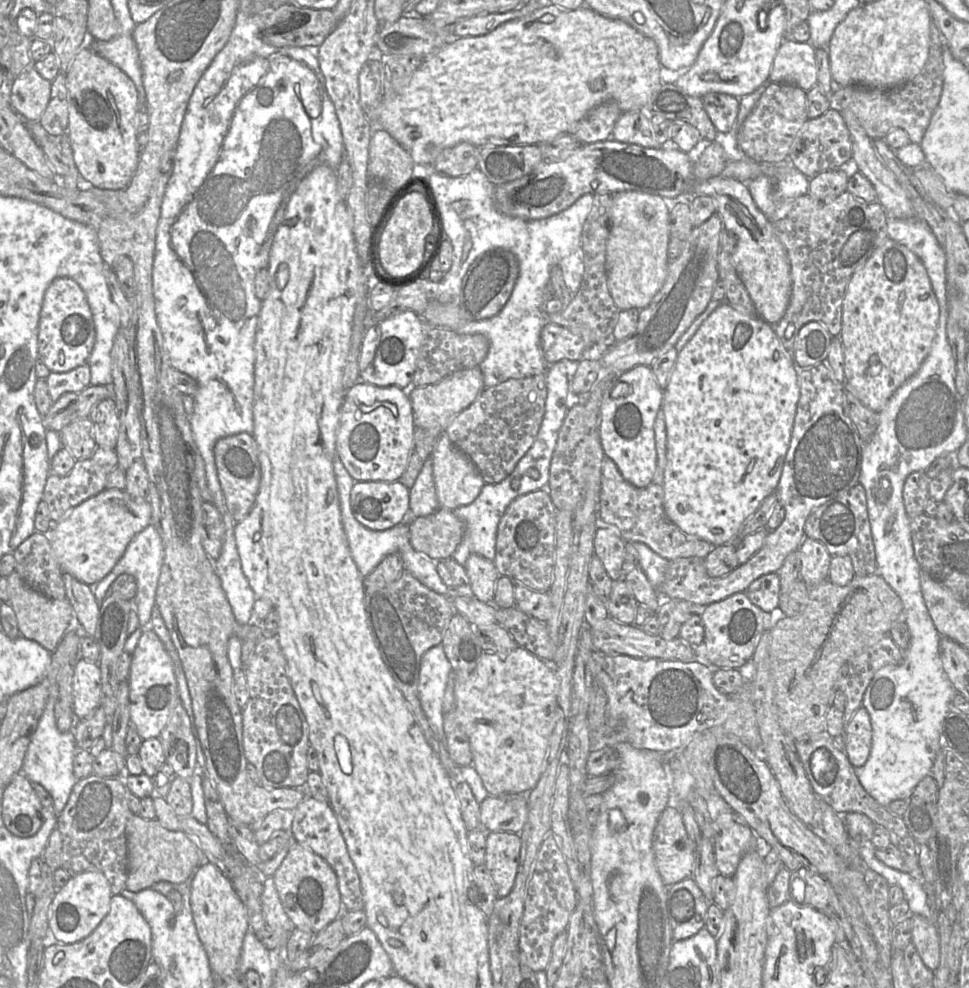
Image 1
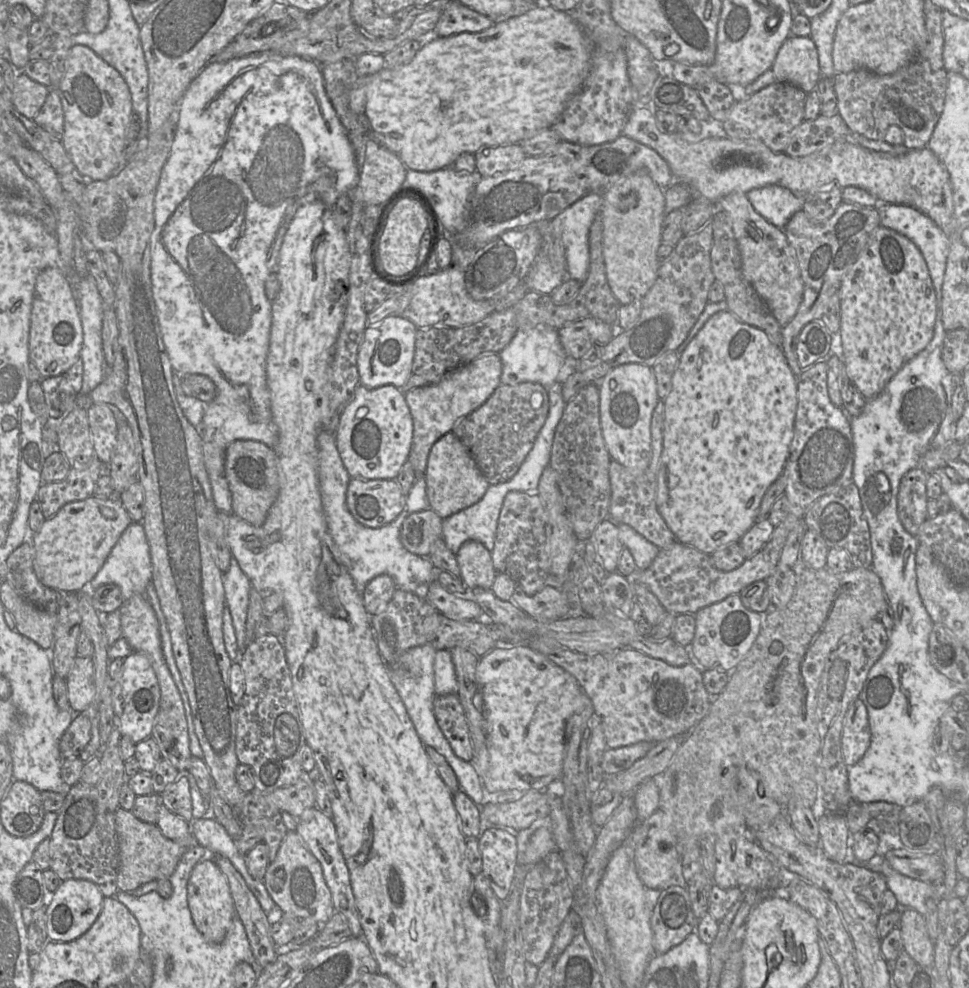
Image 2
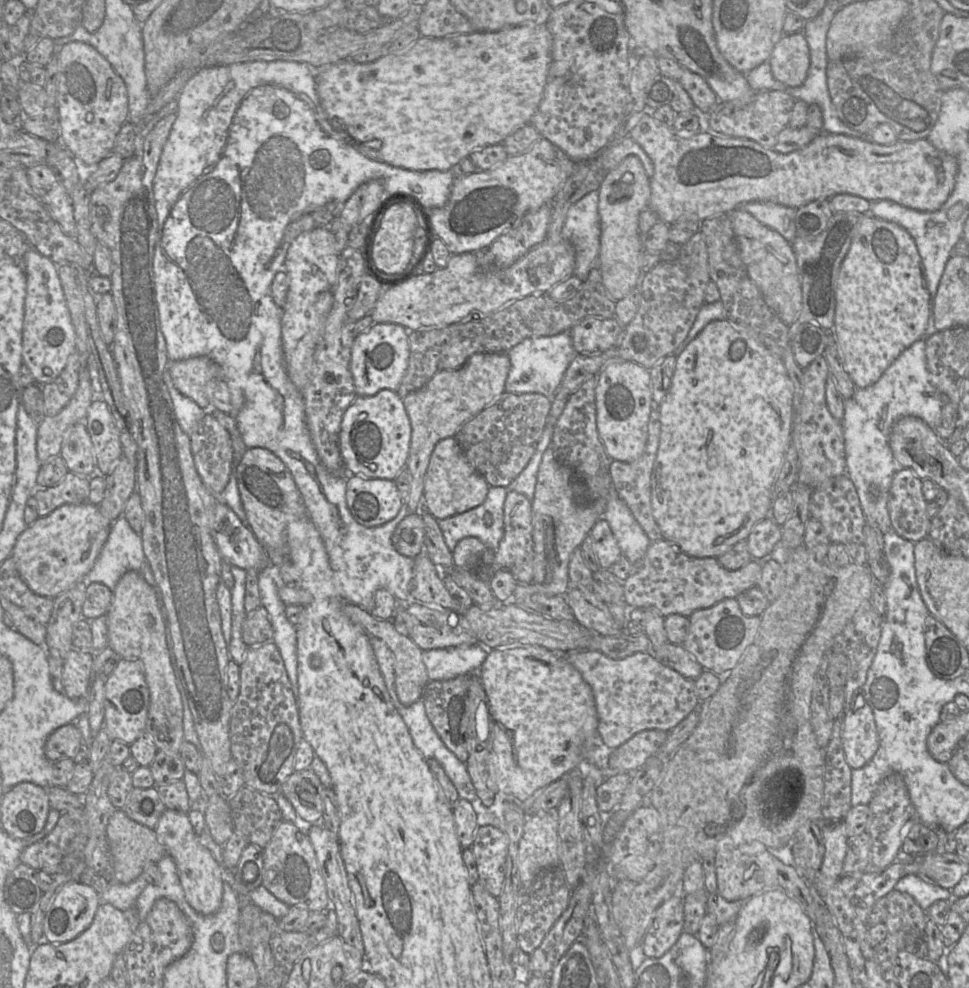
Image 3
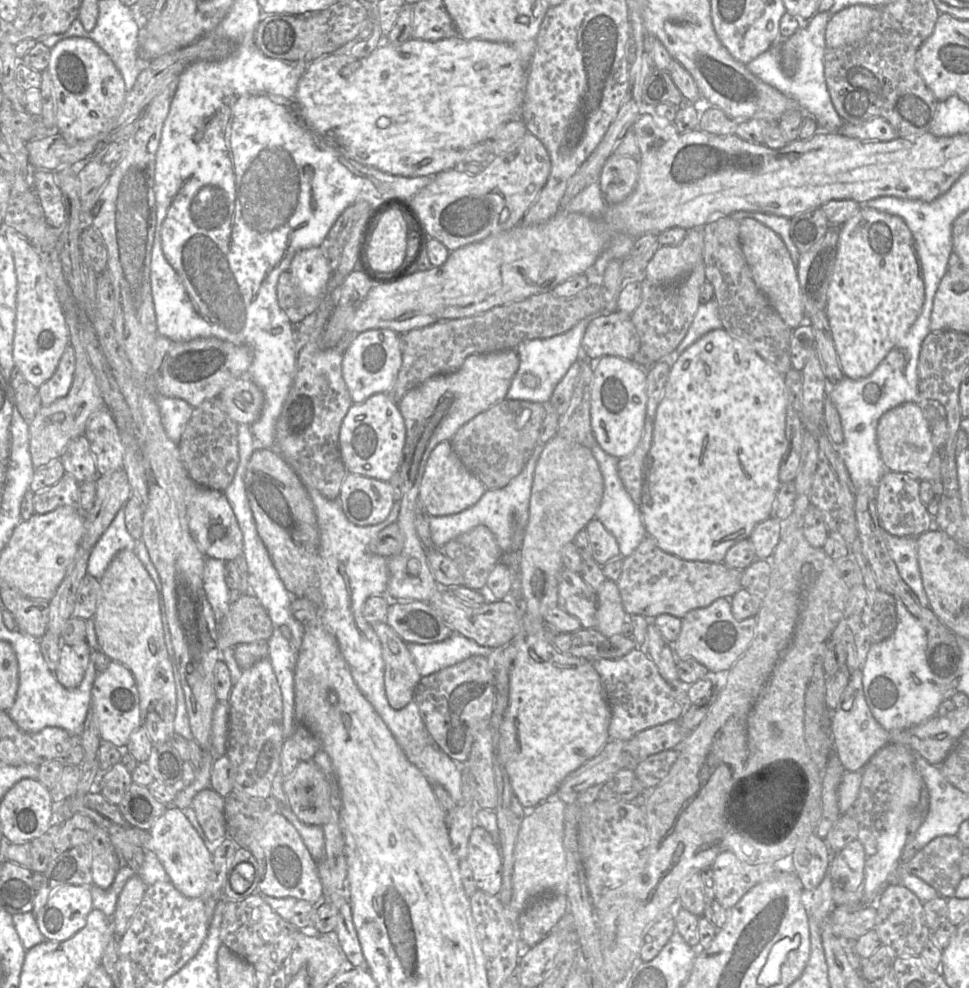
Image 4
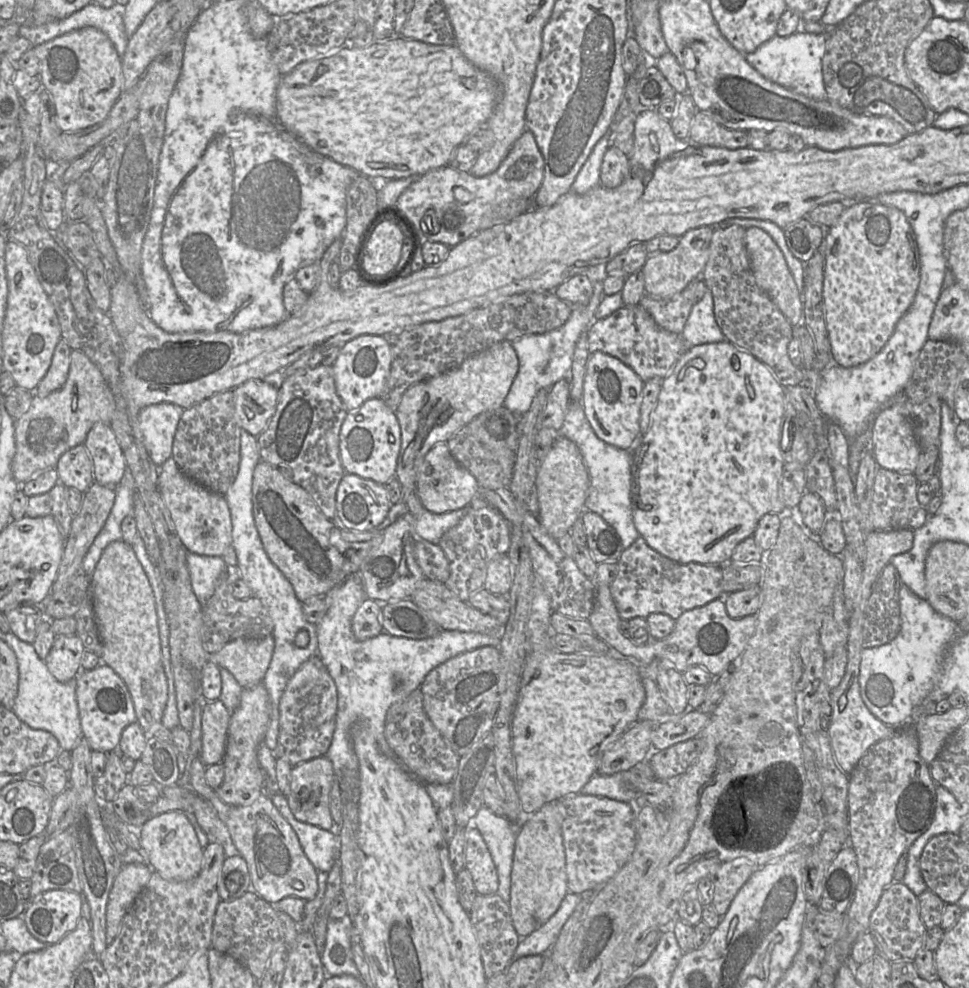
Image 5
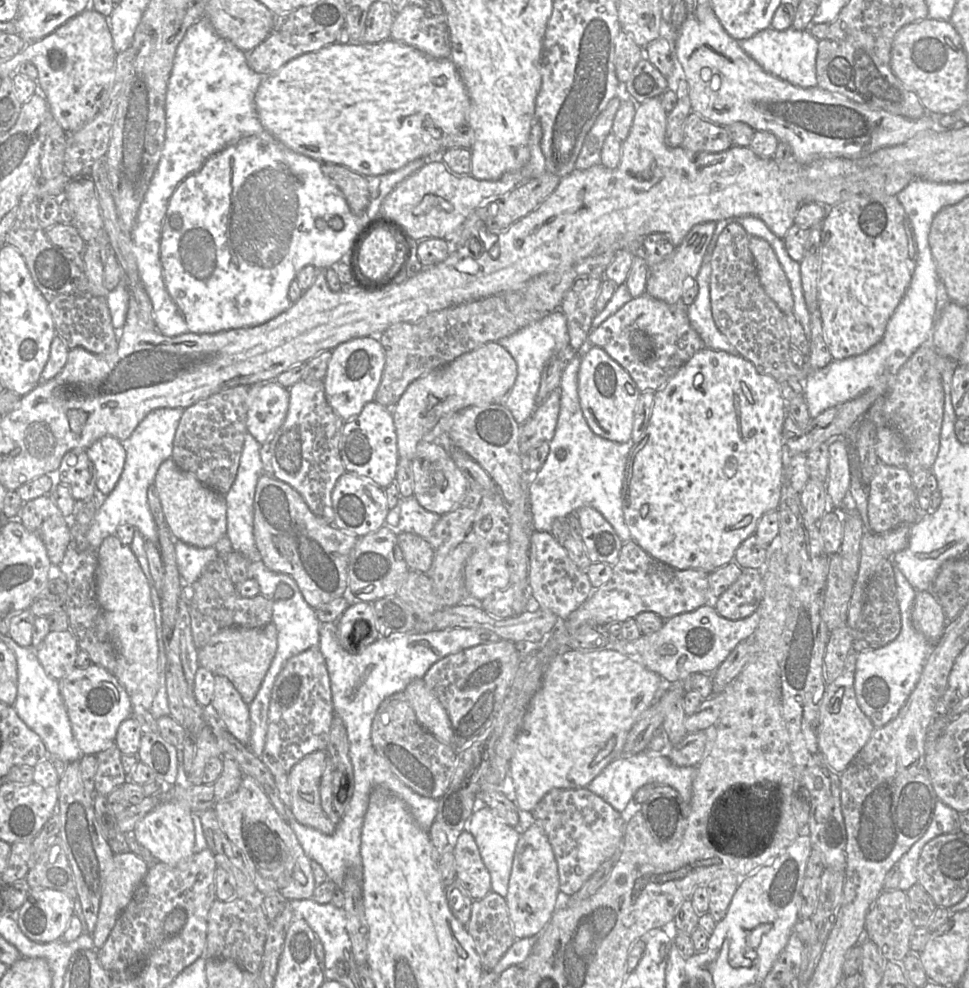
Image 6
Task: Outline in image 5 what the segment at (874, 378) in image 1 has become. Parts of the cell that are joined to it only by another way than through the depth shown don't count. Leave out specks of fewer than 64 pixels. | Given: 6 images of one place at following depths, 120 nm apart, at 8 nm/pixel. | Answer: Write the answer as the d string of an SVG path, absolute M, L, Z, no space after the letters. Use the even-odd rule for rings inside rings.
M857 201L846 205L837 222L827 231L818 251L824 256L823 297L833 364L851 368L869 361L882 350L892 335L896 324L912 305L920 282L920 255L912 227L902 211L892 206L868 201Z

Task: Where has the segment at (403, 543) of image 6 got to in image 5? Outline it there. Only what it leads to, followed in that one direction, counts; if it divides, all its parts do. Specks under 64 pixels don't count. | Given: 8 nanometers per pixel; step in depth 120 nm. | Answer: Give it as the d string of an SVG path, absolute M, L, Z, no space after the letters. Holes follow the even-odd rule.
M416 539L414 556L425 578L445 583L450 576L449 562L438 544Z

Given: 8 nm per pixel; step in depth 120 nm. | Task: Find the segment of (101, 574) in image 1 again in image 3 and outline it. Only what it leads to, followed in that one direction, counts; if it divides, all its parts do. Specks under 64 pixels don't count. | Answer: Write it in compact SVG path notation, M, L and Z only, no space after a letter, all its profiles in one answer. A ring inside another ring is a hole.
M88 501L64 504L27 526L17 539L11 557L32 592L54 599L82 581L92 569L108 538L112 523L100 513L98 505Z

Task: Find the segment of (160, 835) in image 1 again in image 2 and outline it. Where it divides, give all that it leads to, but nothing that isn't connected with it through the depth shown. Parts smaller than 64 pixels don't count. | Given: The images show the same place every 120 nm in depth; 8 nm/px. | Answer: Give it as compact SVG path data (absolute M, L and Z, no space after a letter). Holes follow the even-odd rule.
M121 807L115 811L114 825L120 851L119 891L131 892L147 882L169 879L183 854L198 844L192 833L180 840L171 840L162 834L156 824L143 822Z

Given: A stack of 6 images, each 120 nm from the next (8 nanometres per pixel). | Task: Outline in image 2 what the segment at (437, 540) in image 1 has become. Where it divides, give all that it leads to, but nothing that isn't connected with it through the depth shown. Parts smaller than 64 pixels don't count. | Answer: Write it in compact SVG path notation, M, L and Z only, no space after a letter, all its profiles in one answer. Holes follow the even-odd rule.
M432 509L411 513L404 520L400 541L411 553L429 557L434 542L442 537L443 519Z

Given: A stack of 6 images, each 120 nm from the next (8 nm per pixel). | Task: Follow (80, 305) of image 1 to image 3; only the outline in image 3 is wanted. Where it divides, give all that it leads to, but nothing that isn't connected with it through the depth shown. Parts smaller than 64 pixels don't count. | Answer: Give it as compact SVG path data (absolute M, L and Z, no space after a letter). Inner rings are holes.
M29 248L24 255L26 273L26 295L24 298L24 317L22 324L22 361L31 372L37 385L54 381L67 364L68 357L76 351L76 334L71 321L57 265L41 255L36 249Z

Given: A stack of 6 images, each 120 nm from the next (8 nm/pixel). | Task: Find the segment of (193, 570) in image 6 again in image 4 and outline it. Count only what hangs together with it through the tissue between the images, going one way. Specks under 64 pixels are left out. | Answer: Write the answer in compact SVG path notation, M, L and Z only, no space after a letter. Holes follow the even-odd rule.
M206 558L203 571L203 588L217 623L227 614L231 602L231 591L225 581L226 562Z

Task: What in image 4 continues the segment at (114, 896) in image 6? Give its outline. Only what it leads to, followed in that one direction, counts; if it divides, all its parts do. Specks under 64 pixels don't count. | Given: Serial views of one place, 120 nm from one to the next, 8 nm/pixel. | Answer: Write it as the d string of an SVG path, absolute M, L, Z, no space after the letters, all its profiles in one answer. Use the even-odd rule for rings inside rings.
M138 874L130 877L124 885L112 916L113 933L116 937L122 937L137 911L147 885Z

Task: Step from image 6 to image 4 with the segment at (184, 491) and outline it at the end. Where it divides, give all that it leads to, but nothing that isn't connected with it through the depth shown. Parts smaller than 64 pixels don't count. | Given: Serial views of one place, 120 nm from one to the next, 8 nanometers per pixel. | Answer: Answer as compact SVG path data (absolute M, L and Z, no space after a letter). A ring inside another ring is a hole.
M197 484L189 485L185 488L185 503L189 531L197 547L206 557L227 562L243 555L243 535L223 492L203 488Z

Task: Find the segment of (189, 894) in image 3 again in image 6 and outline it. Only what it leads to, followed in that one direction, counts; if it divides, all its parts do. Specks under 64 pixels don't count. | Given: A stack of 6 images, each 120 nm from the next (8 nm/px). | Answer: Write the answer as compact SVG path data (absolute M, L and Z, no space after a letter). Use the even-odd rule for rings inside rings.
M187 803L158 805L137 823L133 833L138 843L148 849L158 862L175 866L194 854L195 831L192 810Z

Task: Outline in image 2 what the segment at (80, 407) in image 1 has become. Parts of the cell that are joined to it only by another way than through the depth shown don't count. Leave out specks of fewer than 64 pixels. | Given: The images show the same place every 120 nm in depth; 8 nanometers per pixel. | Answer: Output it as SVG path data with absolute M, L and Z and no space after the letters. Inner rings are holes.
M123 351L117 354L114 364L108 369L104 380L86 397L79 396L79 406L89 403L105 403L116 406L125 416L128 423L132 423L135 412L127 398L127 366Z

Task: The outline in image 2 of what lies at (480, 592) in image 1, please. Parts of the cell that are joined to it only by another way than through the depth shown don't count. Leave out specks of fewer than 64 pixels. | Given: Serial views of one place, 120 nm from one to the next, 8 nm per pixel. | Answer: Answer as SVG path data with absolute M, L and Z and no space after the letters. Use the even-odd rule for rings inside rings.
M476 540L465 541L458 550L456 559L461 580L466 587L491 590L497 571L493 566L491 552L482 543Z

